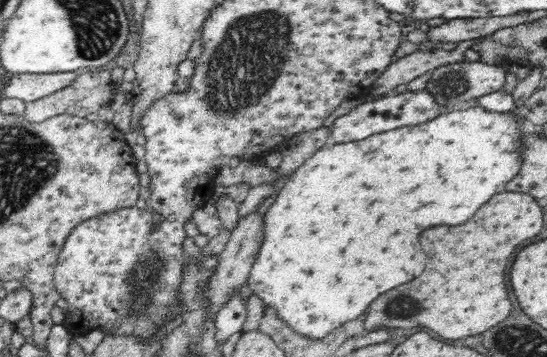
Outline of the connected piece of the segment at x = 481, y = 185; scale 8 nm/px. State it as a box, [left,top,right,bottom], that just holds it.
[248,106,526,339]

